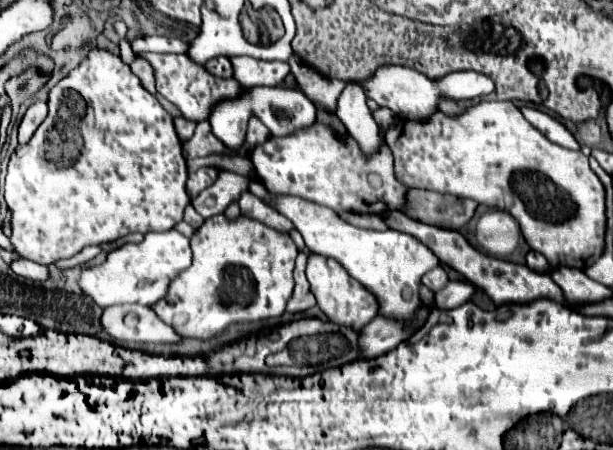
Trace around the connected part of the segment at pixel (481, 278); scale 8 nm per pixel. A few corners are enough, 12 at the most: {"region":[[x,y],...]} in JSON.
{"region":[[400,211],[380,216],[414,235],[496,305],[550,297],[548,273],[480,253],[458,231]]}

